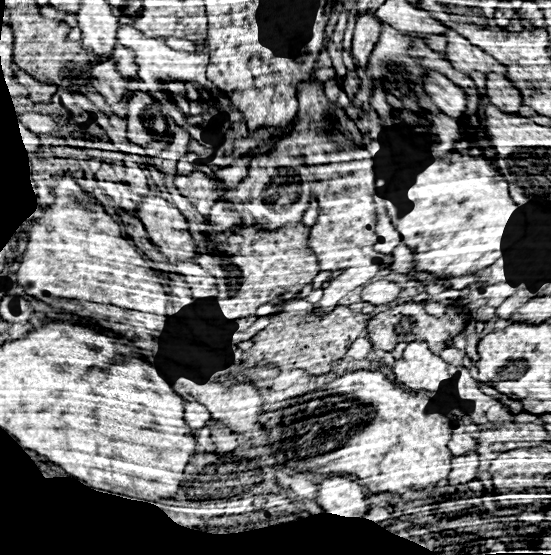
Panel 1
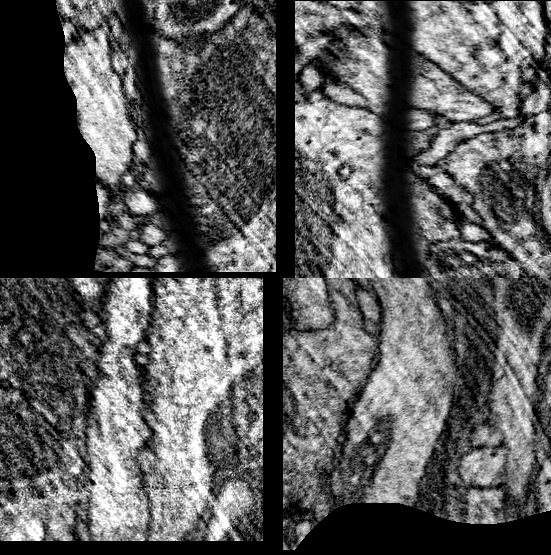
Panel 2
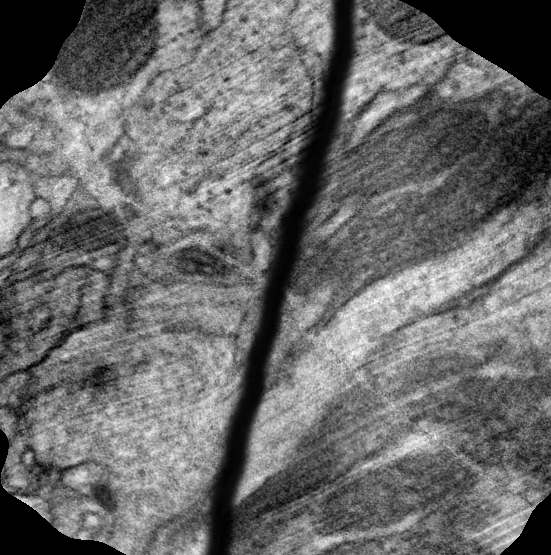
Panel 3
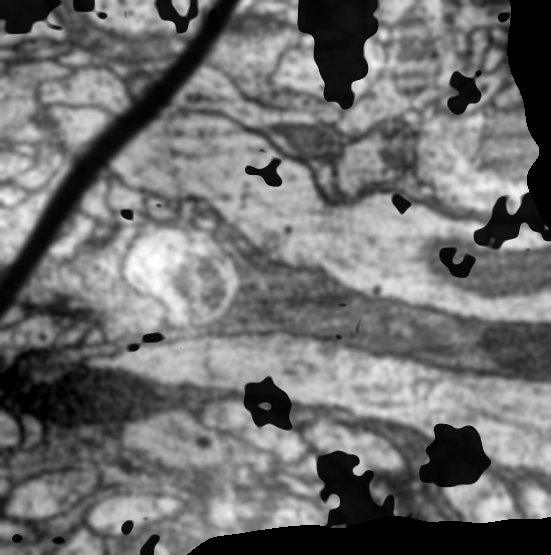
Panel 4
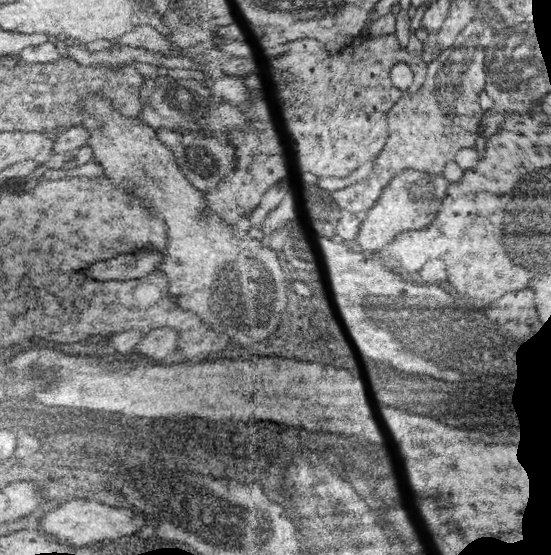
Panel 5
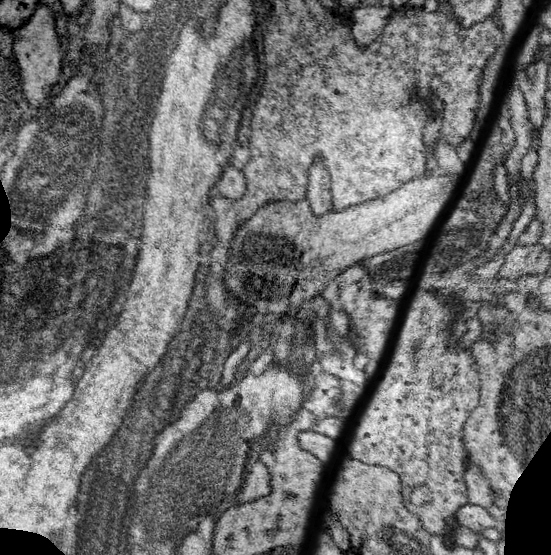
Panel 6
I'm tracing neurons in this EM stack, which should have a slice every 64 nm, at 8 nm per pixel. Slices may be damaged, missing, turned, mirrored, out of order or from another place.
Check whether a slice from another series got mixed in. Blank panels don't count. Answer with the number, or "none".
1

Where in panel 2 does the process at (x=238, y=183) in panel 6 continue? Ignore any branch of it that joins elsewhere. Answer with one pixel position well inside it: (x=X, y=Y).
(x=370, y=306)

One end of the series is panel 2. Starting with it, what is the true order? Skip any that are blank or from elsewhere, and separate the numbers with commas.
2, 3, 6, 5, 4

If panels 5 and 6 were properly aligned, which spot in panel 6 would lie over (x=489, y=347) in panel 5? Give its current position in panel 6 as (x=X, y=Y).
(x=162, y=532)

